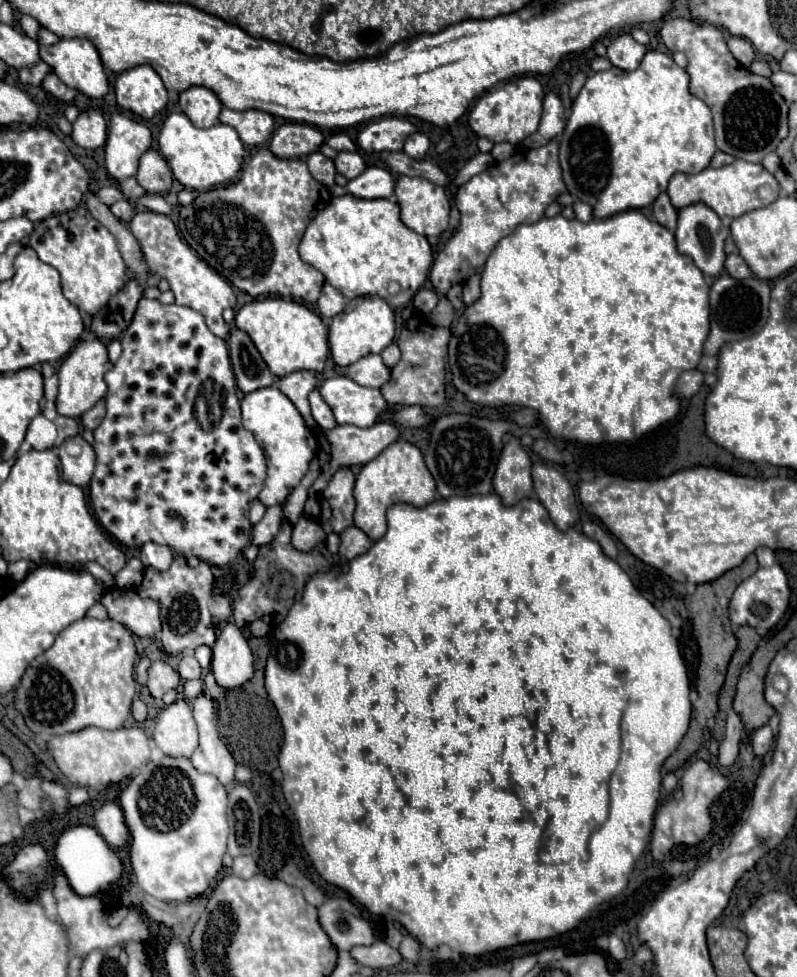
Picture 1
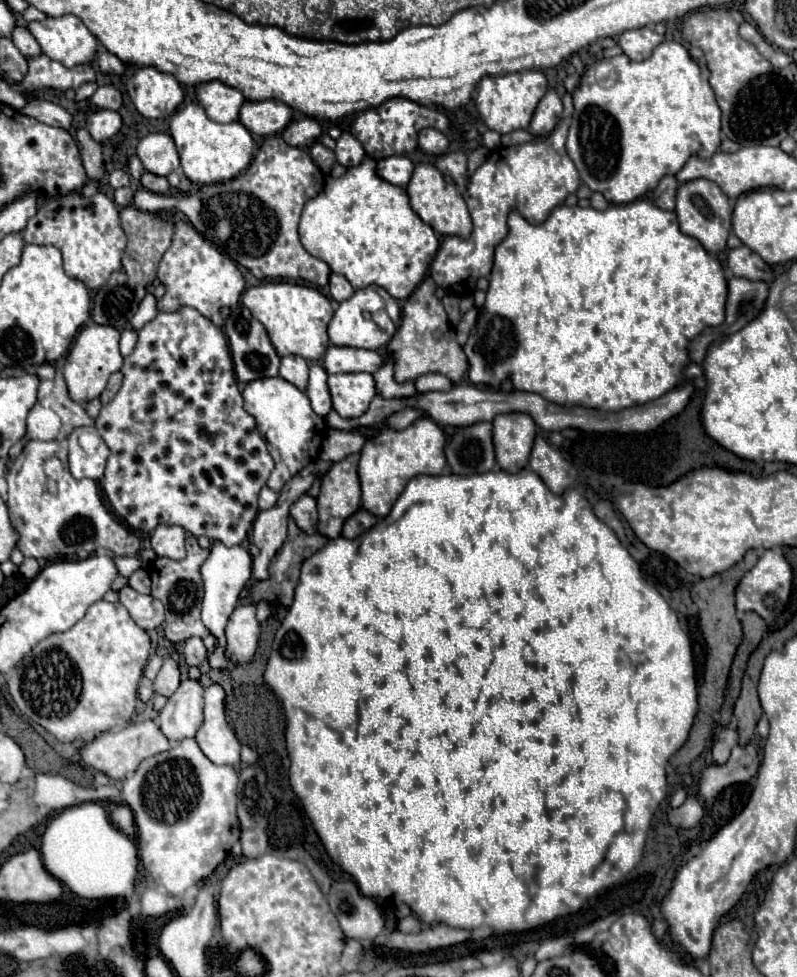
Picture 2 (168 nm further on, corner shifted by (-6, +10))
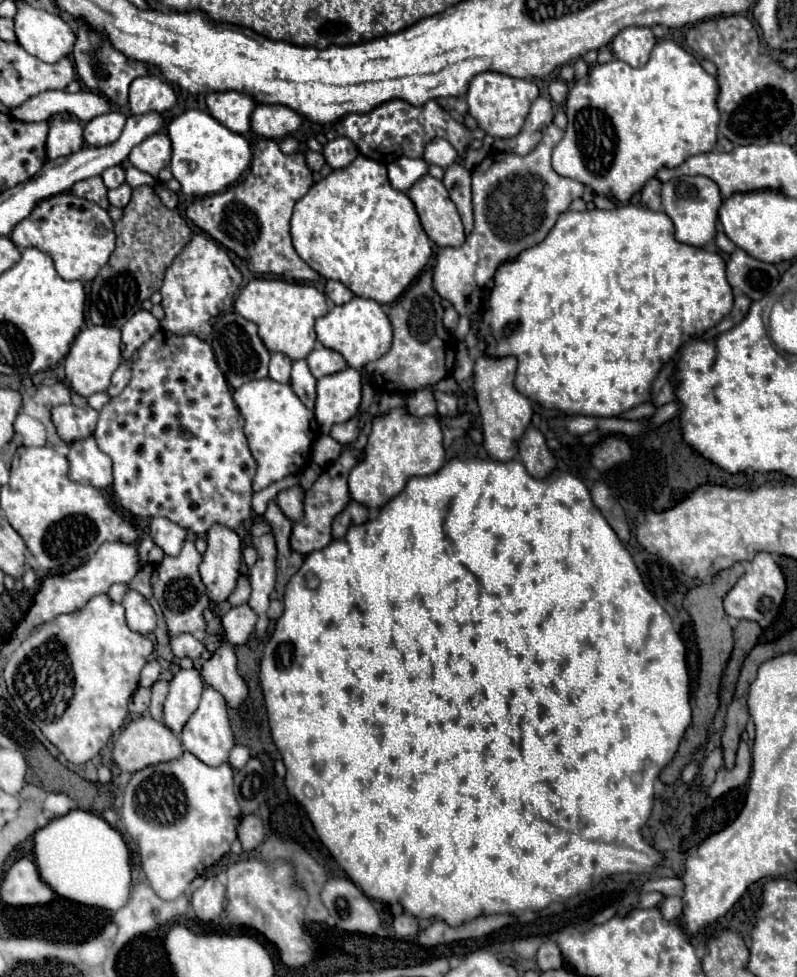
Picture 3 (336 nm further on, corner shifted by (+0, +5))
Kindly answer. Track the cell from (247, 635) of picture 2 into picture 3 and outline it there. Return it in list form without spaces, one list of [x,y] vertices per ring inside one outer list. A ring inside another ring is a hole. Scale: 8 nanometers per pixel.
[[[246,603],[232,607],[222,619],[222,625],[226,629],[226,639],[232,645],[244,645],[248,641],[250,633],[254,631],[256,619],[258,619],[258,615]]]

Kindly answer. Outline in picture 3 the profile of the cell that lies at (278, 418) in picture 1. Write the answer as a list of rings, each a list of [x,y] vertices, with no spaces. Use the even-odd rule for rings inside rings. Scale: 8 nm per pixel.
[[[270,377],[248,381],[234,391],[234,403],[246,419],[244,435],[258,465],[252,479],[252,489],[256,493],[288,475],[298,475],[310,463],[310,447],[318,435],[318,425],[314,419],[314,411],[304,407],[290,385],[276,383]]]

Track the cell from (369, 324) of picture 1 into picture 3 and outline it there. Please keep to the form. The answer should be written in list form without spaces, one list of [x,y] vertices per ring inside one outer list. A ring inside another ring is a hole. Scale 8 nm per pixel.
[[[354,297],[350,303],[334,307],[328,315],[316,319],[316,335],[318,341],[328,347],[338,351],[348,367],[360,371],[364,365],[380,359],[392,345],[392,325],[386,317],[386,313],[382,311],[382,307],[372,301],[372,299],[362,299],[362,297]]]

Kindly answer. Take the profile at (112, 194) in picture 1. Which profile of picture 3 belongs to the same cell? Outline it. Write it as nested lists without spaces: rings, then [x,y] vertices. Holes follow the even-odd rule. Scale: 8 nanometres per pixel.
[[[114,165],[114,167],[106,169],[106,171],[102,173],[102,179],[104,179],[104,185],[106,185],[108,189],[114,189],[114,187],[122,185],[122,183],[126,181],[126,177],[124,177],[124,167],[122,167],[122,165]]]

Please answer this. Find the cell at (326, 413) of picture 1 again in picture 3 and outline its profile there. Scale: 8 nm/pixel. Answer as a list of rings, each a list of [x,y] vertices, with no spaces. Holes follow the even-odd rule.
[[[294,361],[292,363],[290,387],[308,409],[314,409],[314,403],[316,403],[316,379],[312,377],[306,361]]]

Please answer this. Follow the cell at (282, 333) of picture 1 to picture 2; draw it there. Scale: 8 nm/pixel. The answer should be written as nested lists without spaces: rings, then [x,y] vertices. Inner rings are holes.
[[[266,282],[248,288],[242,296],[242,304],[252,312],[256,320],[262,322],[280,358],[294,354],[306,360],[320,360],[326,354],[326,348],[330,344],[326,328],[332,320],[334,310],[328,298],[318,290],[290,282]]]

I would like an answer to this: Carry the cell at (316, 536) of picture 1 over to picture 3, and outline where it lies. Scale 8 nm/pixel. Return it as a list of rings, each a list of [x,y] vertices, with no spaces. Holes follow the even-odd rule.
[[[300,485],[284,489],[284,493],[278,493],[278,497],[276,497],[278,507],[282,509],[282,513],[290,521],[300,521],[302,519],[302,515],[304,515],[302,501],[304,501],[304,489]]]

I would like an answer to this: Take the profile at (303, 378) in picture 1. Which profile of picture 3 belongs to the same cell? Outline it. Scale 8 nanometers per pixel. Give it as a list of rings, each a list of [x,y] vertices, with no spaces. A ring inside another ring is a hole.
[[[274,353],[270,357],[270,367],[268,367],[270,379],[274,379],[278,383],[288,383],[290,381],[290,369],[292,369],[290,357],[286,357],[282,353]]]

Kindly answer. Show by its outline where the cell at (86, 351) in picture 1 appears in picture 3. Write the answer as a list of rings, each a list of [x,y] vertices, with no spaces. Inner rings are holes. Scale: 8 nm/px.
[[[92,325],[86,327],[78,333],[76,341],[70,347],[70,353],[66,357],[66,379],[70,381],[70,387],[84,395],[90,397],[92,393],[106,391],[110,385],[110,377],[120,365],[120,329],[112,329],[108,325]]]

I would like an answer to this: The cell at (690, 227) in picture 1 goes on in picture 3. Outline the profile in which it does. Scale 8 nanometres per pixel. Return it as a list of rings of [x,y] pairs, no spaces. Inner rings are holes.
[[[704,175],[674,177],[662,185],[662,209],[676,227],[676,239],[686,245],[706,247],[706,243],[716,237],[716,219],[720,205],[722,197],[718,185]]]

